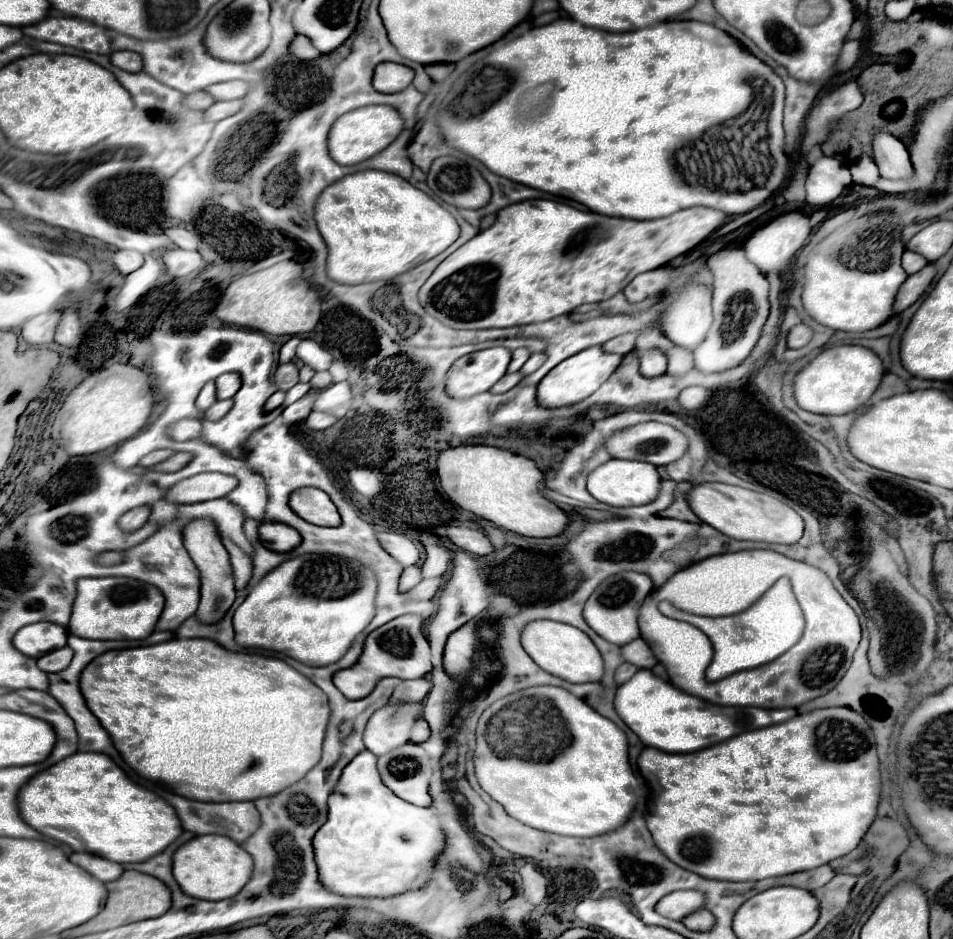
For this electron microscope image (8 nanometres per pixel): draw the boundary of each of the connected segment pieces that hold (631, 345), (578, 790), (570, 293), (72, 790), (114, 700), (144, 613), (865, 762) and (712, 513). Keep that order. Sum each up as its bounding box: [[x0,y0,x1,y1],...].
[[603,333,639,355],[475,687,645,837],[419,199,725,329],[17,753,181,863],[81,639,329,801],[69,577,163,639],[637,707,881,881],[687,483,803,545]]

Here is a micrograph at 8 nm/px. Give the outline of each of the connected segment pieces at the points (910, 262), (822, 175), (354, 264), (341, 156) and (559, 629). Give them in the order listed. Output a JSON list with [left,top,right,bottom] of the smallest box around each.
[[903,251,929,275],[807,155,853,207],[315,169,459,285],[327,105,403,165],[521,619,603,683]]

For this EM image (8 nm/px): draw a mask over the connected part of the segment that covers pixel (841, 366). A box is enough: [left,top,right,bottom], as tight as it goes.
[793,345,885,415]

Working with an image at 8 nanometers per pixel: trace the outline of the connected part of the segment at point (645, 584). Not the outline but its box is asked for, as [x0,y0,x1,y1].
[583,571,653,645]

